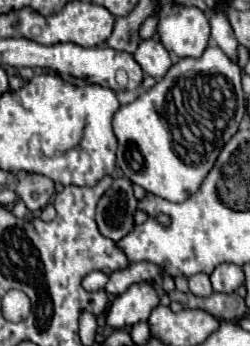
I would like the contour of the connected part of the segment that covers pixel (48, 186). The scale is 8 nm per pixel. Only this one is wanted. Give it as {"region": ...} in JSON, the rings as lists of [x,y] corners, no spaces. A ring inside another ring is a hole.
{"region":[[[20,173],[16,193],[26,203],[28,211],[36,213],[54,195],[54,181],[44,175],[36,175],[36,173]]]}

